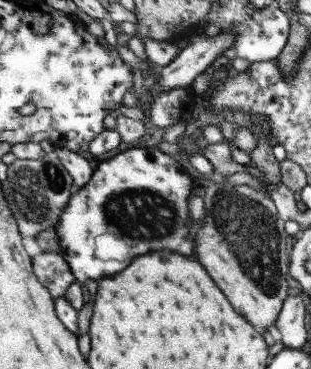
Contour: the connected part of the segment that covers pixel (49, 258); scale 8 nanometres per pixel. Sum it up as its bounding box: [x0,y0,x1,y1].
[31,252,76,299]

